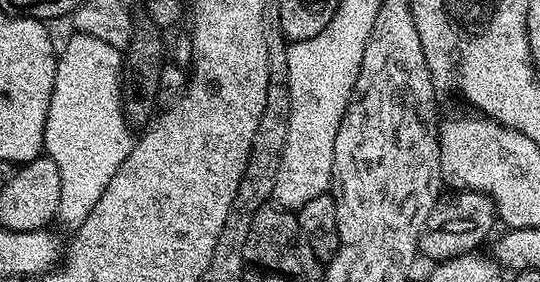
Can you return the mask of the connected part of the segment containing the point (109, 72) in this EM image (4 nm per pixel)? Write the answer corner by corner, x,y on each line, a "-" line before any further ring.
74,33
72,37
65,47
60,47
57,56
44,149
48,158
59,164
61,199
56,221
68,228
79,227
87,220
99,196
103,196
107,184
111,184
111,176
115,176
119,164
127,160
135,141
134,131
125,121
121,107
122,51
86,34

